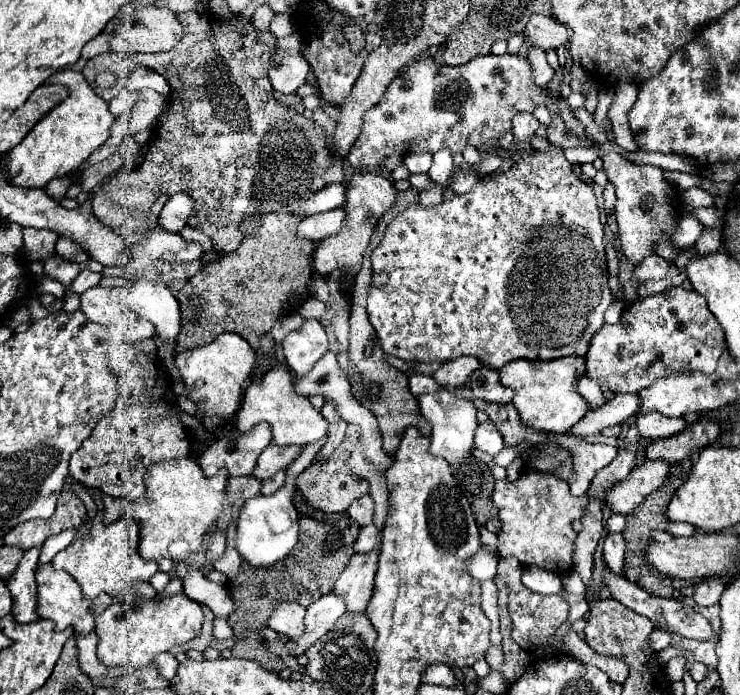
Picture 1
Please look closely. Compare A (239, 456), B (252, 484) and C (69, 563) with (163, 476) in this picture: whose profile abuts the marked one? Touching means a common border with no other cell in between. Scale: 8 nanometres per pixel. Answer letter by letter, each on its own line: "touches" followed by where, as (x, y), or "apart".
A: touches (211, 475)
B: touches (224, 491)
C: touches (138, 530)

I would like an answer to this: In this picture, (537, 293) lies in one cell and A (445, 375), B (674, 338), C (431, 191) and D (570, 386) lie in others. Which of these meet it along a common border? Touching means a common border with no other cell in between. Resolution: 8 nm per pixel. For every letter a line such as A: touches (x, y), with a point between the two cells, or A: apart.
A: touches (465, 356)
B: touches (592, 338)
C: touches (429, 206)
D: touches (541, 359)

